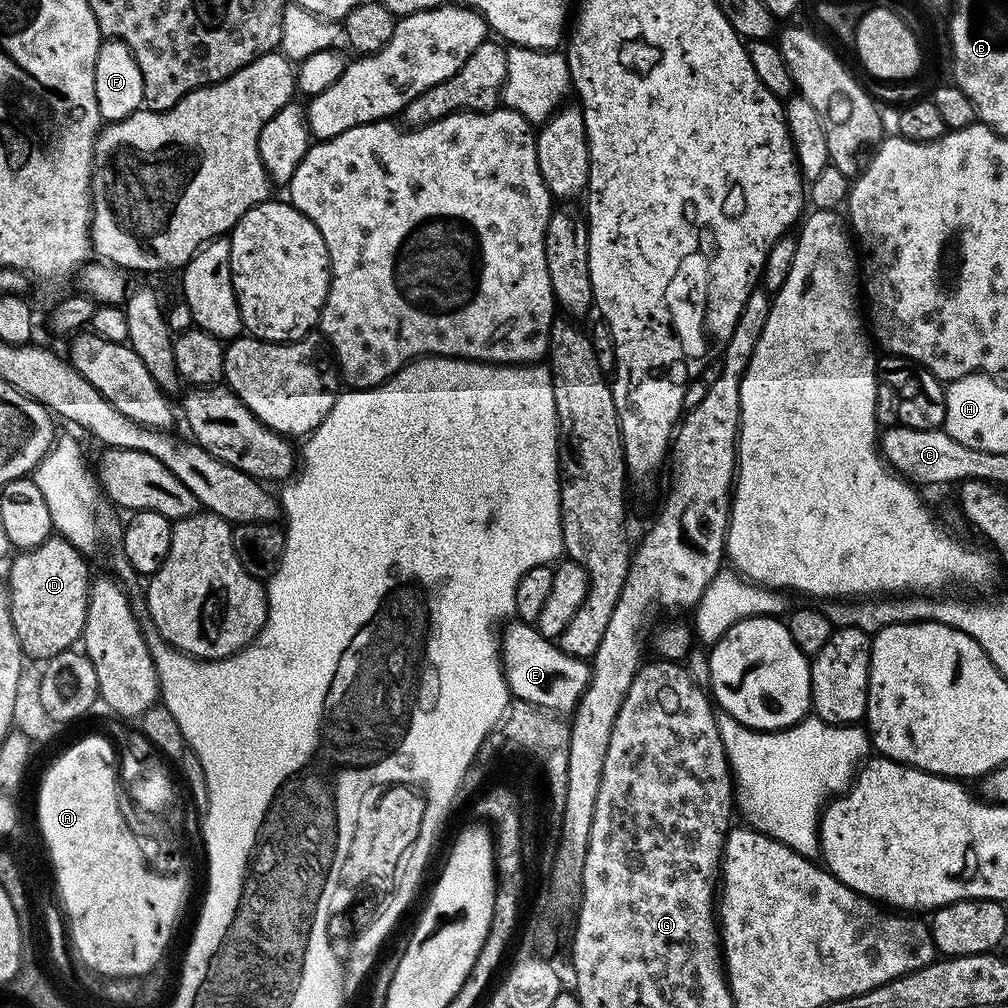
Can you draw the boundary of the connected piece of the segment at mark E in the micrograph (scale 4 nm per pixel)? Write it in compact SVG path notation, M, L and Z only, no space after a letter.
M512 622L507 625L508 629L503 629L500 640L500 662L504 665L504 681L508 684L509 693L515 699L525 700L535 704L538 708L543 708L553 714L575 713L577 704L584 697L584 691L588 688L588 683L592 677L592 670L587 660L576 660L570 654L566 654L560 649L559 643L547 638L531 624Z

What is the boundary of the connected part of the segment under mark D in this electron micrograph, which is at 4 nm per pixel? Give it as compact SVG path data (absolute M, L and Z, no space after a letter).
M51 535L38 546L23 549L16 557L11 557L12 565L8 568L8 597L10 598L10 612L14 622L14 630L18 634L18 642L22 646L25 657L32 656L39 662L46 662L54 658L54 654L62 654L73 647L72 644L81 639L84 634L86 610L88 609L88 590L90 575L85 553L70 546L68 540L61 536Z

